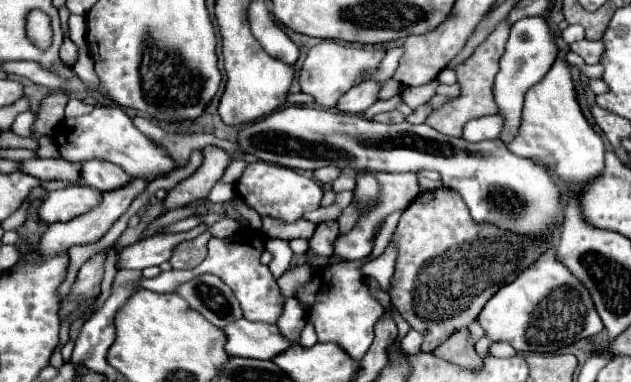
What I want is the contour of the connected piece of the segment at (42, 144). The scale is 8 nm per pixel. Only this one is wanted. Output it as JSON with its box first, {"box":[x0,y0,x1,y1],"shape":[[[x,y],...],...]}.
{"box":[37,136,63,158],"shape":[[[41,136],[41,138],[39,138],[37,154],[39,154],[41,158],[63,158],[61,152],[59,152],[59,148],[55,146],[53,138],[49,138],[49,136]]]}

